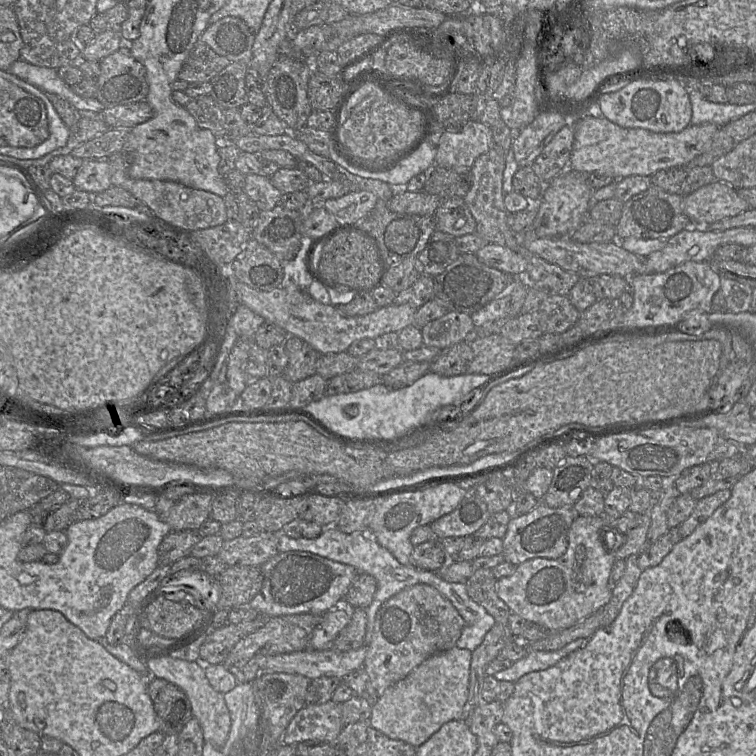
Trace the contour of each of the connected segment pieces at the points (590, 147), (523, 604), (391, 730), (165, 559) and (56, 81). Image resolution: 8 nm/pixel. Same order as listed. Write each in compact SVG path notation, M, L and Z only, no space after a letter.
M575 115L574 142L568 169L578 173L604 173L614 179L632 175L651 177L659 170L686 168L697 156L708 151L711 140L720 129L713 123L689 125L677 133L656 133L643 128L623 128L605 117Z
M577 515L568 531L566 552L557 559L538 557L519 564L511 576L497 580L496 592L498 597L512 613L521 616L527 622L534 622L544 627L548 632L568 629L599 611L611 598L609 577L616 560L613 551L614 548L617 549L616 546L608 542L607 535L602 534L602 530L607 530L610 533L610 528L606 527L607 520L605 515Z
M454 646L428 657L372 702L369 725L391 739L402 740L417 748L445 723L465 720L471 656L470 650Z
M172 530L163 538L158 548L159 565L172 565L177 560L190 555L200 538L198 530Z
M19 58L11 65L8 73L36 86L43 92L59 95L79 111L88 110L101 113L105 109L95 97L84 98L77 95L59 77L57 69L36 66Z

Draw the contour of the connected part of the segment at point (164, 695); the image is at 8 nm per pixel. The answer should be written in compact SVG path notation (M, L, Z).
M157 678L148 679L147 691L160 721L164 735L178 735L191 719L191 704L185 693L173 683Z

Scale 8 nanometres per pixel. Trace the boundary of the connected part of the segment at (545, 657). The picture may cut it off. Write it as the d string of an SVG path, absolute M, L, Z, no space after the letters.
M577 639L553 651L533 650L504 670L494 674L500 681L516 682L527 673L545 670L583 646L587 639Z

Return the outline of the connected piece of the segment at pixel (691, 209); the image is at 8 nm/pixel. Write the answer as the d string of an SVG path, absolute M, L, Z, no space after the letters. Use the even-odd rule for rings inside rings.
M720 181L684 195L682 204L691 227L707 226L750 209L748 203L738 196L735 188Z

